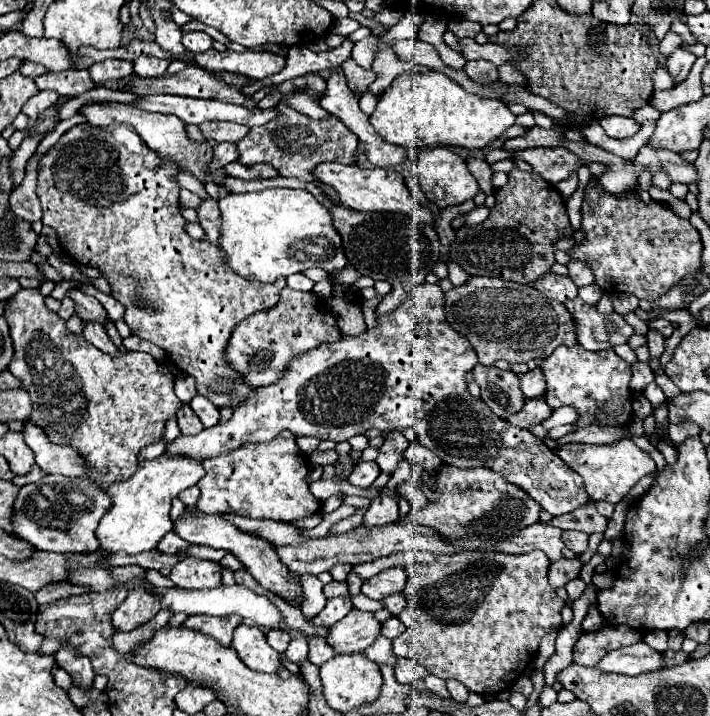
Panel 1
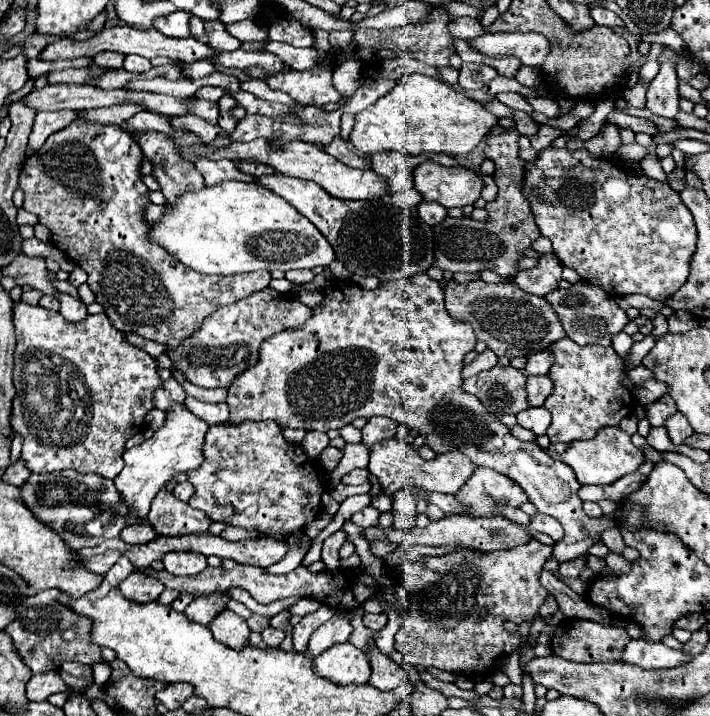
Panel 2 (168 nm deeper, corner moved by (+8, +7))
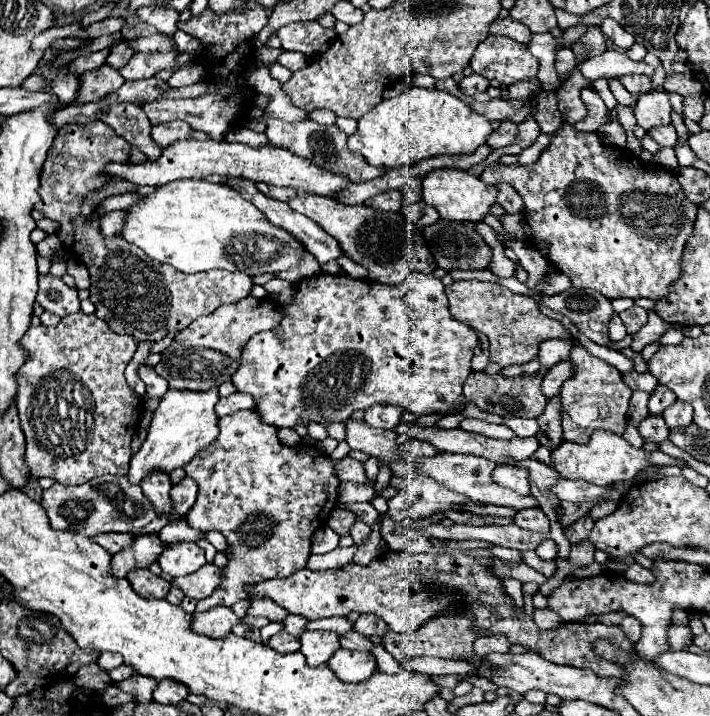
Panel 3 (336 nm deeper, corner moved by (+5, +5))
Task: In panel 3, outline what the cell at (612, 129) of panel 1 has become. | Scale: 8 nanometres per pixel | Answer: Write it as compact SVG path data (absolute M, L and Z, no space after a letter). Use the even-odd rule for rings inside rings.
M670 124L670 126L660 126L660 128L652 128L648 134L650 134L660 146L674 146L676 140L678 140L676 130L674 130L672 124Z

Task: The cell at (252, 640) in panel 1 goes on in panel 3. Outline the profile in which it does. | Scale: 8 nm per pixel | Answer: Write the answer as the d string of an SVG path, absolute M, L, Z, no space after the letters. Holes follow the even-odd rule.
M214 606L202 614L192 614L192 630L210 638L224 638L238 622L240 618L226 606Z

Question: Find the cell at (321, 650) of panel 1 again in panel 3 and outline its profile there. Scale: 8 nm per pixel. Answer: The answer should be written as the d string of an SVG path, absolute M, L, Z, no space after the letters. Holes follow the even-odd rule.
M288 614L288 616L282 620L282 626L284 626L284 630L290 632L292 636L300 638L300 634L304 632L304 624L306 624L306 622L308 622L308 620L302 618L302 616L298 616L298 614Z

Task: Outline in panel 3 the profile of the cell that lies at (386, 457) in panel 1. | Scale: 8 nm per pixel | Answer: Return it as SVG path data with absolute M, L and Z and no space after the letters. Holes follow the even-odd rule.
M378 404L370 406L364 412L364 422L372 428L382 428L382 430L392 430L402 416L402 406L390 406L390 404Z

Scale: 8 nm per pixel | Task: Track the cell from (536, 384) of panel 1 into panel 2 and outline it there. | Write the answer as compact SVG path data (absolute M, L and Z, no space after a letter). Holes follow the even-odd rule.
M543 350L543 352L537 352L537 354L531 354L527 358L527 366L525 366L525 374L527 376L543 376L549 372L553 364L553 356L549 350Z

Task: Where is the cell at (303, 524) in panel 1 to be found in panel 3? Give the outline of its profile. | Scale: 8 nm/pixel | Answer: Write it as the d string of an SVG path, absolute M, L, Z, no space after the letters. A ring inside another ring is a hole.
M180 518L180 520L176 520L176 522L170 522L170 524L166 524L162 530L160 530L160 540L164 542L164 544L172 544L172 542L188 542L188 540L196 540L198 536L202 536L204 532L200 532L200 530L194 530L194 528L190 528L188 524L186 524L186 520L184 518Z

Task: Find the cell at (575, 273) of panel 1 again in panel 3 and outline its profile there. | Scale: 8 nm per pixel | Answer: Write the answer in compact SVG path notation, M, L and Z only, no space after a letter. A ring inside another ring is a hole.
M554 272L554 274L548 274L548 276L546 276L546 286L544 286L542 294L544 294L544 296L554 296L554 294L564 292L564 290L570 288L570 286L572 286L570 278L566 278L566 276L560 274L560 272Z

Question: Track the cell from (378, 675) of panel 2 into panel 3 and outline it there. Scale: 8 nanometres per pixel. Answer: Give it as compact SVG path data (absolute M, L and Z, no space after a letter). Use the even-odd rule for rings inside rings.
M350 630L350 632L346 632L346 634L340 636L340 646L348 648L348 650L366 650L368 652L370 646L372 646L372 642L366 636L356 634L354 630Z

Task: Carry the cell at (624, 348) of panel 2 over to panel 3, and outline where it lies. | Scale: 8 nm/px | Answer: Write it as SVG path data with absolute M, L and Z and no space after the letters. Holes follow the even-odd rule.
M614 314L614 318L610 318L608 334L610 334L610 340L614 340L614 342L618 342L618 340L622 340L626 336L626 328L624 328L624 324L622 324L618 314Z

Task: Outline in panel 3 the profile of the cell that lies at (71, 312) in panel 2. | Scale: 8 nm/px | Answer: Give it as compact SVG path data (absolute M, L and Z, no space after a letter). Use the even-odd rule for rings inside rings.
M38 274L38 294L36 302L58 316L68 316L80 310L78 292L62 282L54 274Z

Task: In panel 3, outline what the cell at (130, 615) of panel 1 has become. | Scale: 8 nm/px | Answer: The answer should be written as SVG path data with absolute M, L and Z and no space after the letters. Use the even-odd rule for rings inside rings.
M138 568L138 570L130 570L130 574L126 574L130 586L134 588L134 592L142 598L166 598L168 590L170 590L170 584L152 574L150 570L146 568Z

